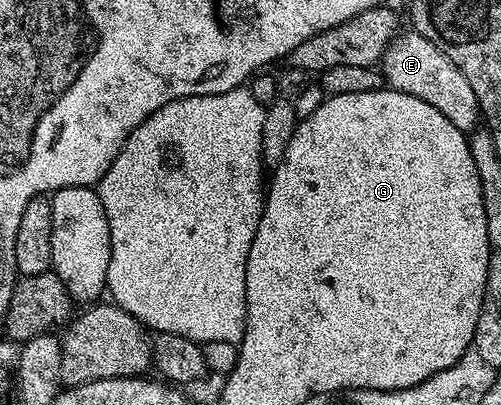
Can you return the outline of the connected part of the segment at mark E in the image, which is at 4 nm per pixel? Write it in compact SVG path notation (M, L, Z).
M413 30L403 31L390 41L380 61L380 71L386 78L387 85L395 92L412 94L420 98L420 102L428 102L428 106L436 106L452 126L464 133L471 133L479 127L480 113L476 94L468 78L460 74L456 62L452 62L428 38Z

